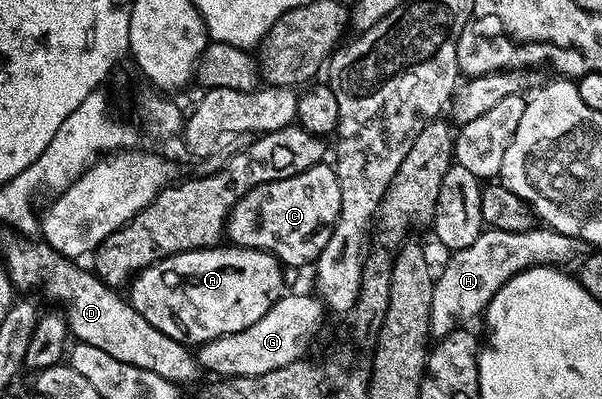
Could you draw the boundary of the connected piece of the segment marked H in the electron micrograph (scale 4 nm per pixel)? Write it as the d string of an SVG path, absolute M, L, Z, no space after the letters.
M534 226L527 232L513 233L510 227L491 228L484 227L480 236L464 249L457 249L450 253L451 261L443 268L443 273L438 273L435 289L433 290L433 306L431 307L431 335L440 338L451 332L460 331L464 327L466 320L471 320L474 316L482 317L486 313L489 302L497 294L504 282L510 280L523 268L533 268L536 266L547 266L552 262L563 262L576 255L577 240L573 236L566 236L560 232L554 232L552 228L546 226Z

